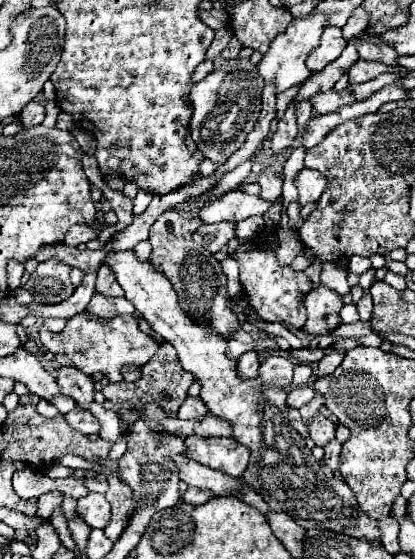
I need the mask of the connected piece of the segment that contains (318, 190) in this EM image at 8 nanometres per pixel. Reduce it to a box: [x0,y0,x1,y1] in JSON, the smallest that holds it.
[295,170,327,206]

